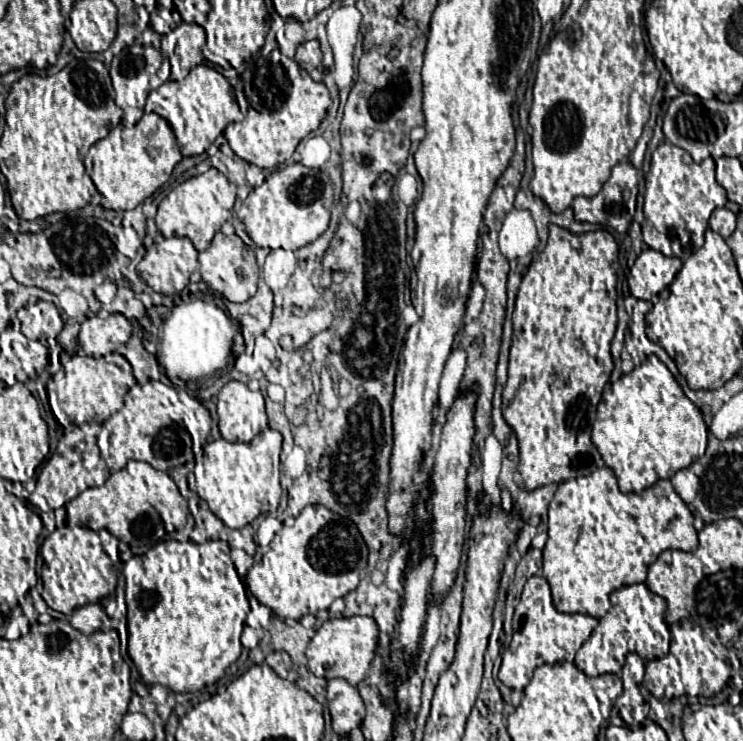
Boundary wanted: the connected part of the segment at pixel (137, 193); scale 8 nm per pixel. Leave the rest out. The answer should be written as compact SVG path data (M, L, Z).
M146 113L136 125L118 125L90 149L94 169L90 173L96 189L102 195L102 207L114 211L126 211L148 199L162 183L172 175L174 165L182 159L174 131L156 113Z

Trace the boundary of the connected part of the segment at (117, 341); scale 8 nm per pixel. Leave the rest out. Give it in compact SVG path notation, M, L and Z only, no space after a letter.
M120 313L108 315L106 319L94 315L82 323L78 343L86 355L104 357L124 345L130 339L130 331L130 321Z

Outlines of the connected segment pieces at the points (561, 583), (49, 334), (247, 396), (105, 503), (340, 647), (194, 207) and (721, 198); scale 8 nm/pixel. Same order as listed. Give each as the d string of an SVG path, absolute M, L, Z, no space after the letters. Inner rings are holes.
M602 467L586 477L562 481L548 509L548 541L544 547L544 577L552 589L552 601L560 613L586 613L596 619L608 611L608 597L614 589L642 583L646 569L666 549L696 551L698 535L688 505L674 491L670 481L658 481L642 493L622 493L612 469Z
M39 300L33 305L20 309L23 312L23 331L21 332L31 340L47 345L37 339L37 335L45 338L55 338L62 331L64 321L53 303Z
M228 381L218 393L218 425L226 441L250 443L268 427L264 397L240 381Z
M130 461L124 469L112 473L102 487L86 489L76 499L68 502L65 505L67 522L84 524L81 526L94 529L94 531L106 529L120 541L128 543L132 549L140 547L138 553L144 553L158 541L166 539L168 535L162 515L152 505L152 493L154 493L154 499L156 495L162 495L162 493L158 493L158 489L152 489L152 487L176 487L176 483L166 473L156 471L148 463Z
M372 617L330 619L316 631L316 635L312 637L312 641L306 649L308 669L316 677L324 677L324 679L342 677L350 685L358 685L368 673L376 647L378 647L378 625Z
M210 169L202 175L190 177L182 185L170 191L168 197L158 205L156 227L164 237L188 237L198 251L204 251L214 233L220 231L222 223L232 217L232 207L236 201L236 187L218 169Z
M662 143L652 153L650 171L646 175L644 193L644 225L642 239L647 247L670 257L688 259L704 243L704 231L708 229L715 203L726 203L726 191L714 177L714 161L708 157L696 165L688 151Z

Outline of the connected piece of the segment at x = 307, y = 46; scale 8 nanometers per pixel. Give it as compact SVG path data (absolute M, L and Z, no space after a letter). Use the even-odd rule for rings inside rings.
M316 39L312 41L304 41L298 49L296 49L296 57L298 65L306 71L316 69L322 63L322 51L320 51L320 43Z

